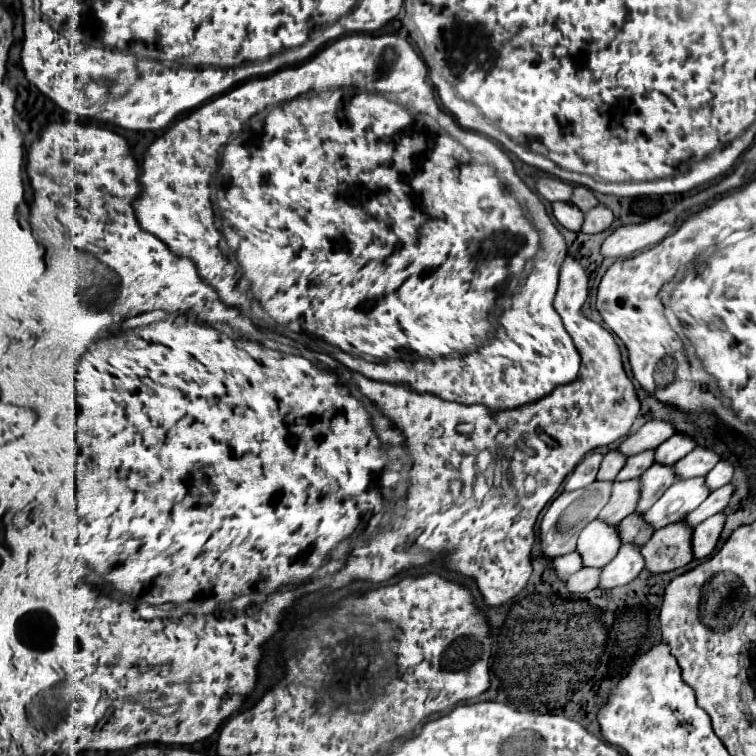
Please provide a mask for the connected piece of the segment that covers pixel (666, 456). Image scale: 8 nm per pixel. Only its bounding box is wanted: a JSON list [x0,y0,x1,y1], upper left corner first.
[656,432,696,466]

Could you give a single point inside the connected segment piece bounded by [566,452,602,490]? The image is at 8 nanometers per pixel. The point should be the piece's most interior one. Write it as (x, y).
(585, 472)

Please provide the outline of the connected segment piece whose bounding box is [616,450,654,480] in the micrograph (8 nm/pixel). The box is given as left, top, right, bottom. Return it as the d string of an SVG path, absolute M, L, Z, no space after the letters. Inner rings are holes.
M644 450L632 458L626 460L624 468L618 472L616 480L630 480L630 478L640 478L648 466L654 464L654 450Z

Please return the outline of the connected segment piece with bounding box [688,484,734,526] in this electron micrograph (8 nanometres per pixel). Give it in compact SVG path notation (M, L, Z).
M728 484L728 486L722 486L720 490L714 490L710 492L710 496L692 512L688 514L688 524L690 526L698 526L700 522L704 522L706 518L710 518L712 514L718 514L726 508L730 496L734 494L734 486Z

